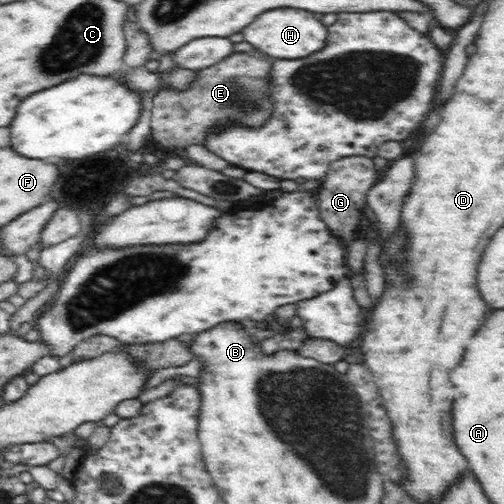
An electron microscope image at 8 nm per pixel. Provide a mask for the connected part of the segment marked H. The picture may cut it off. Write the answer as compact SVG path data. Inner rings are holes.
M270 10L270 14L262 14L254 26L246 26L241 34L243 42L260 49L271 58L279 57L282 60L294 60L320 52L329 40L329 28L314 18L314 14L306 14L304 10Z

